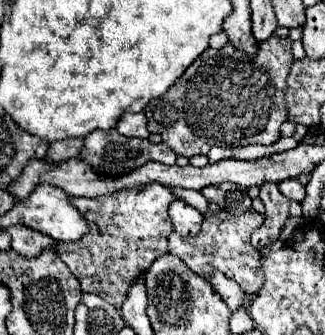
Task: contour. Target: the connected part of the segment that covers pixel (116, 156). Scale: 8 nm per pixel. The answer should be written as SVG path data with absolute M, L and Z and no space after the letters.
M94 130L94 132L90 132L84 138L84 150L82 150L80 158L86 160L88 164L92 164L94 168L98 168L102 174L108 174L108 176L126 174L126 172L136 170L138 166L142 166L142 164L146 164L150 160L162 162L166 166L176 164L174 150L170 150L170 146L166 146L164 142L150 144L148 140L142 140L142 138L126 138L126 136L120 136L116 130Z

